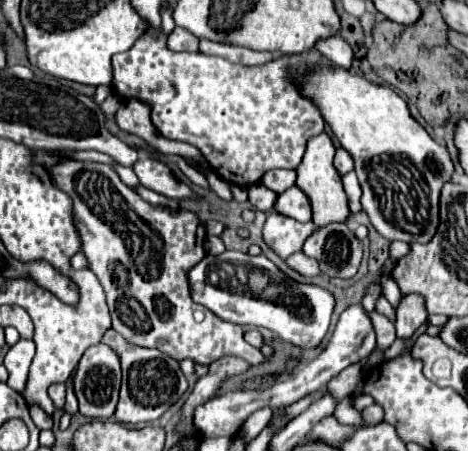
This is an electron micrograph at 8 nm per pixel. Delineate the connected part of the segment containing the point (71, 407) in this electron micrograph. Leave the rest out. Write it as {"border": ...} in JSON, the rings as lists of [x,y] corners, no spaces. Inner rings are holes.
{"border":[[[73,379],[67,381],[67,403],[65,403],[65,409],[63,409],[63,417],[61,417],[61,431],[65,431],[69,427],[69,421],[71,417],[77,413],[77,399],[73,395]]]}

